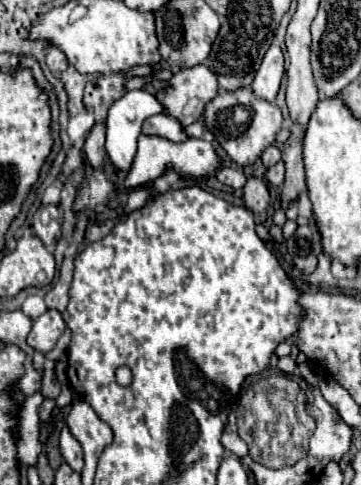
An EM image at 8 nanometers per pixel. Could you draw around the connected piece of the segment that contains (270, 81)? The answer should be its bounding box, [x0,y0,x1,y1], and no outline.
[251,45,283,101]

